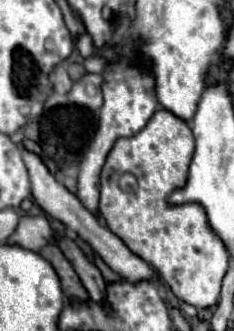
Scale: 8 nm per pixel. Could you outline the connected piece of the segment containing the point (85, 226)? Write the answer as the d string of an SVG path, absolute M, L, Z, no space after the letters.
M24 145L20 147L22 149L22 159L26 163L26 169L28 169L28 175L30 175L30 187L32 187L32 197L34 201L52 217L52 219L58 219L62 221L70 231L74 231L76 235L80 235L92 249L98 257L102 257L102 261L114 271L118 273L122 279L130 279L130 283L138 283L138 279L154 279L154 283L158 283L158 275L156 271L146 263L142 261L138 255L134 255L124 243L122 239L118 239L108 227L102 227L98 223L98 219L80 203L80 199L70 193L62 183L58 183L54 179L54 175L48 171L48 167L44 165L42 157L24 149Z

